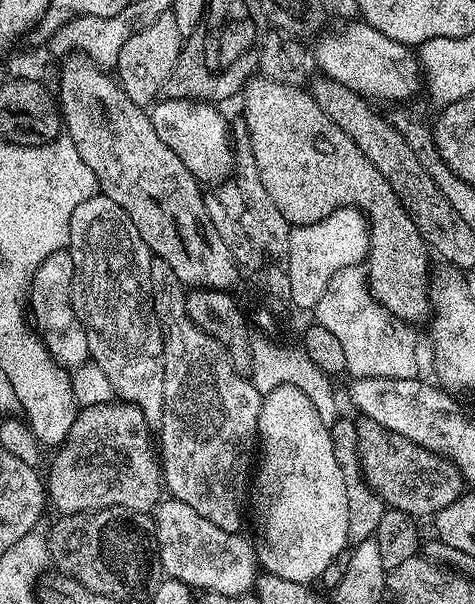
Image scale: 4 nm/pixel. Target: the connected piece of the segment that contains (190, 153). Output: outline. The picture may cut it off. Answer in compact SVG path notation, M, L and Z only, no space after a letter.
M164 98L157 101L148 114L160 142L168 146L204 186L228 180L236 163L230 126L217 108L209 101Z

